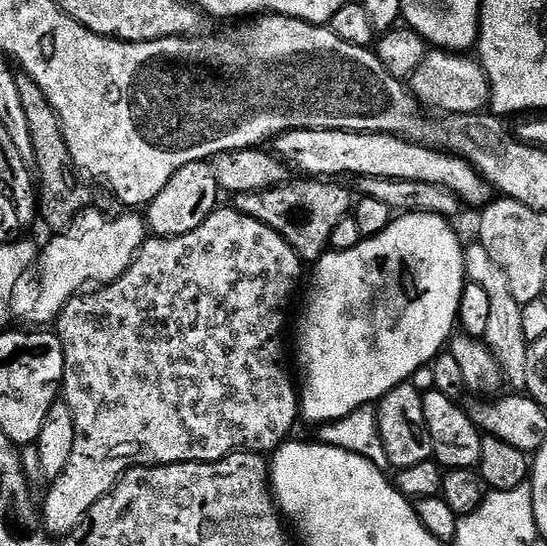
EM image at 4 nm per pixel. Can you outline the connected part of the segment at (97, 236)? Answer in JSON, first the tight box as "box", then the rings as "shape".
{"box":[32,214,148,325],"shape":[[[80,214],[66,231],[50,238],[52,240],[43,252],[41,249],[38,258],[40,288],[32,306],[32,318],[38,323],[35,325],[55,323],[68,301],[81,293],[91,281],[95,283],[93,285],[105,286],[118,280],[130,268],[139,249],[145,244],[148,229],[141,215],[124,214],[112,220],[104,220],[100,214]]]}

